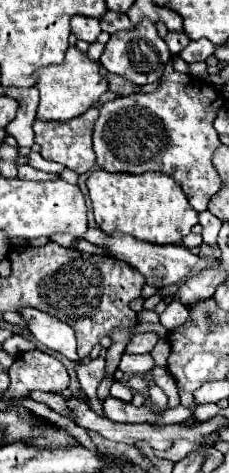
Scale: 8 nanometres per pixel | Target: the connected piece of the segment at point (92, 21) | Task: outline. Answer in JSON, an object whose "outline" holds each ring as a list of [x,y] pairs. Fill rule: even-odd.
{"outline":[[[74,16],[72,18],[72,32],[76,34],[78,40],[86,40],[86,42],[96,42],[100,30],[100,22],[96,18],[88,18],[88,16]]]}

